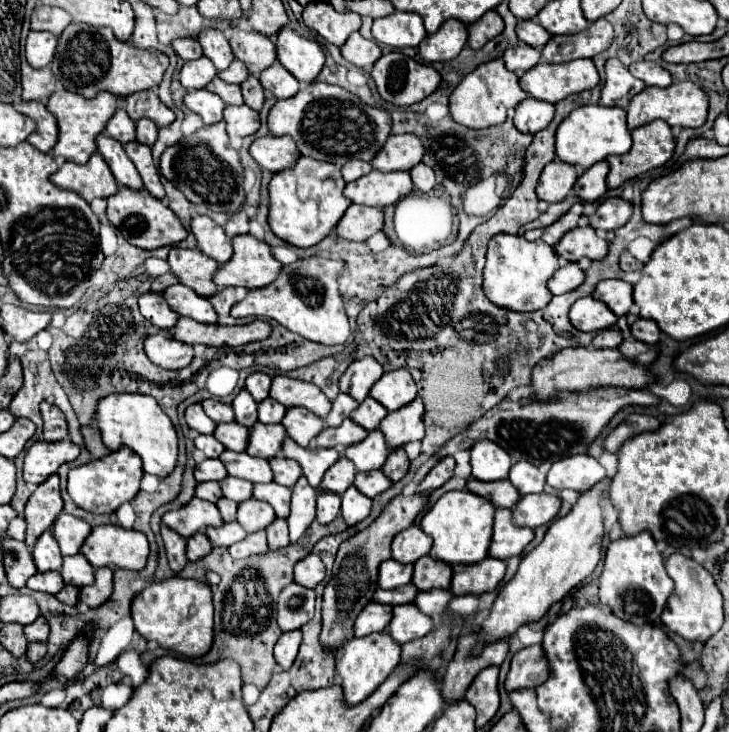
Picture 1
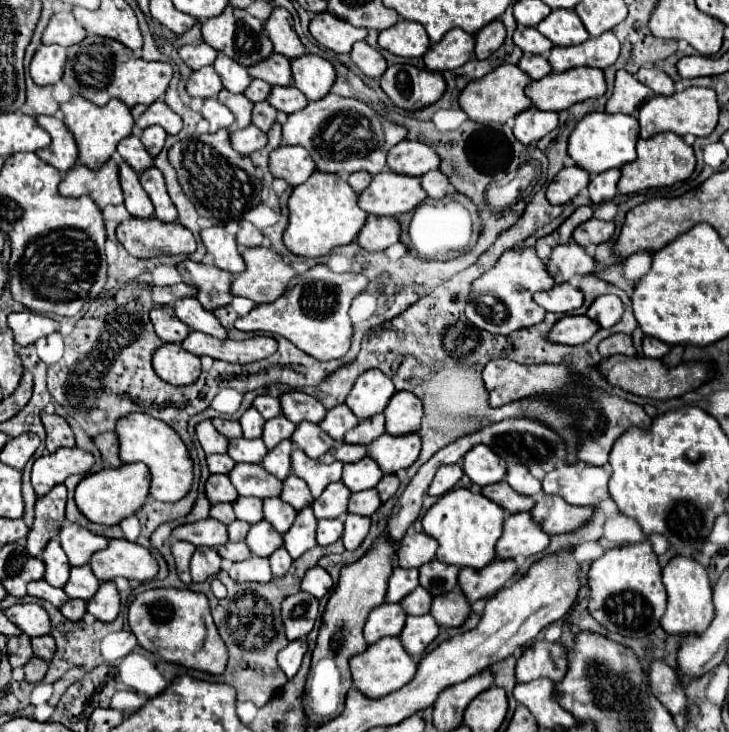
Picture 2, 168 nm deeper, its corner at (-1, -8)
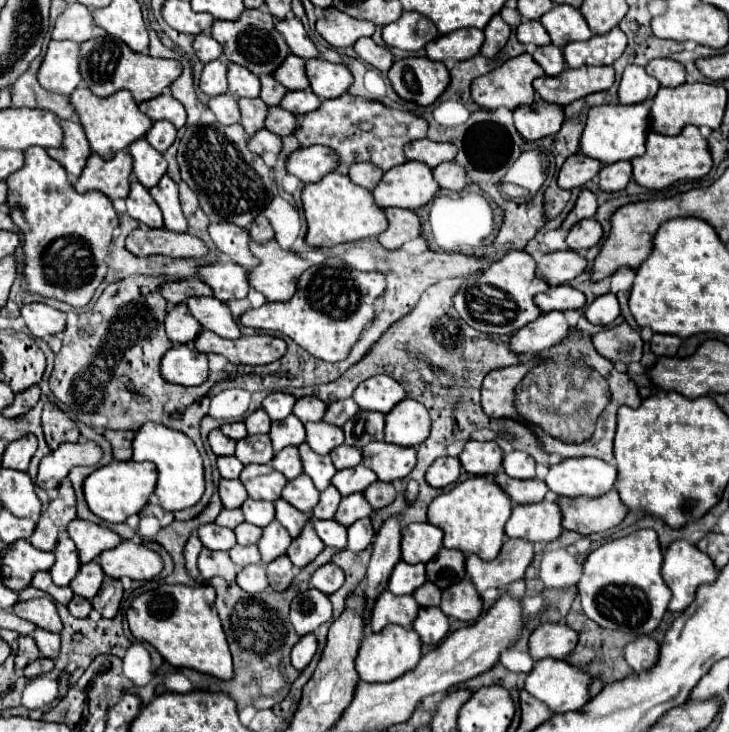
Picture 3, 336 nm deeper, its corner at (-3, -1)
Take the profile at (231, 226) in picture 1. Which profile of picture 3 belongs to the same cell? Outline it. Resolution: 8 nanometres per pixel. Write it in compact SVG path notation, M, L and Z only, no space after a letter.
M259 214L259 216L253 220L253 224L251 224L251 228L249 228L249 236L251 236L251 240L255 240L255 242L267 242L267 240L273 238L273 228L271 228L271 224L267 222L265 216Z

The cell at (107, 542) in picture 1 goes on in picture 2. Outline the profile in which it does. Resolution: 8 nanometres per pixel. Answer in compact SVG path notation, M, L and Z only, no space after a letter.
M109 539L109 547L95 553L89 565L99 581L113 581L115 577L149 581L159 571L155 557L127 539Z

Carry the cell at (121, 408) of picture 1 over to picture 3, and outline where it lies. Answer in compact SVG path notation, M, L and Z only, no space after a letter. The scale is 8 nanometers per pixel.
M145 422L135 430L133 438L133 460L149 460L157 466L157 488L159 504L165 510L183 510L199 502L205 490L203 482L203 462L193 444L193 440L177 430L165 428L157 422Z

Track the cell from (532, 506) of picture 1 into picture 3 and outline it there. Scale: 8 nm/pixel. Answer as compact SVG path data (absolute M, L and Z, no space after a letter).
M617 490L607 492L601 498L557 498L557 506L563 514L563 528L575 530L579 534L603 532L617 526L627 508L623 506Z

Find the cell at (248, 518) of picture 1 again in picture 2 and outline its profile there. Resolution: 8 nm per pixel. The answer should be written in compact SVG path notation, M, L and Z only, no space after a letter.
M259 521L259 523L251 525L251 531L247 533L245 541L253 555L271 557L271 553L283 545L283 535L277 533L269 525L269 521Z

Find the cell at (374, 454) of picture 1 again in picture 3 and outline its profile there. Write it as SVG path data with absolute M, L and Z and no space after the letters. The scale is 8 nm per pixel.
M359 464L355 468L345 468L339 470L333 476L333 486L343 494L349 496L353 492L363 492L369 484L373 484L377 480L377 474L373 474L373 470L369 470L367 466Z

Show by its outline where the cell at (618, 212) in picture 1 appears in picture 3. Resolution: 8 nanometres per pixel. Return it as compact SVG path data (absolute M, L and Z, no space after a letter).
M595 218L589 220L581 220L577 222L569 234L567 234L567 244L571 250L583 250L583 248L591 248L595 246L603 236L603 228Z

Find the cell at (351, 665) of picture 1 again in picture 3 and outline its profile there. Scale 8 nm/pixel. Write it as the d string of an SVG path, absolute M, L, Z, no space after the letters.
M389 624L381 632L367 634L363 638L359 654L355 658L355 670L359 678L365 682L391 682L393 678L411 672L419 660L421 660L421 640L417 638L417 632L413 628Z

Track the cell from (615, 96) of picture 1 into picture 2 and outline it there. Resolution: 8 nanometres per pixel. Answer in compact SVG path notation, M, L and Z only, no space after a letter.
M617 71L615 89L611 99L607 101L607 113L635 113L647 99L651 99L655 93L639 83L631 73Z

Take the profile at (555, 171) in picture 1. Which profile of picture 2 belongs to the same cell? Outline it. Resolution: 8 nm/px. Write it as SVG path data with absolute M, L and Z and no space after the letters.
M567 165L555 175L547 187L547 199L551 205L569 203L581 189L589 185L589 173L577 165Z

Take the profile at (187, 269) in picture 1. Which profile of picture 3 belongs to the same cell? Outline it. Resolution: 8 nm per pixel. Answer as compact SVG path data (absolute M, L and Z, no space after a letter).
M213 262L197 268L197 276L211 286L213 296L221 302L245 298L249 292L247 270L235 262Z

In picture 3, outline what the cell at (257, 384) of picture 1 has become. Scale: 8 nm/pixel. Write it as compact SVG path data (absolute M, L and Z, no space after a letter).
M269 392L267 398L263 400L265 412L271 416L271 420L283 420L285 416L291 414L295 404L295 398L287 392Z

